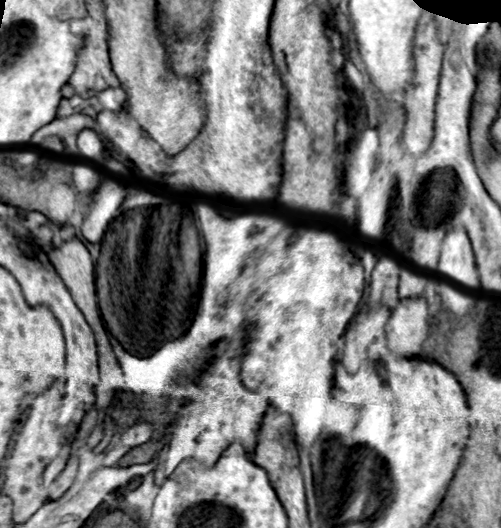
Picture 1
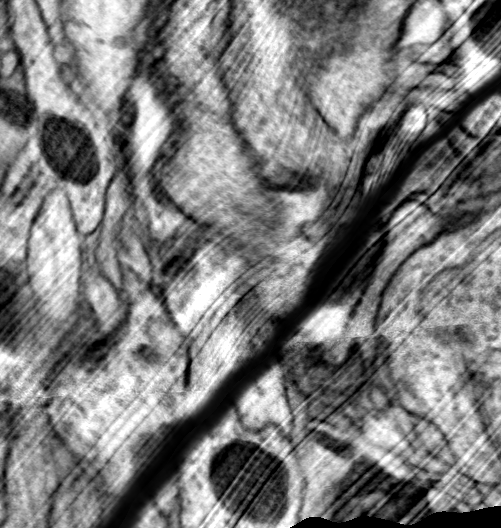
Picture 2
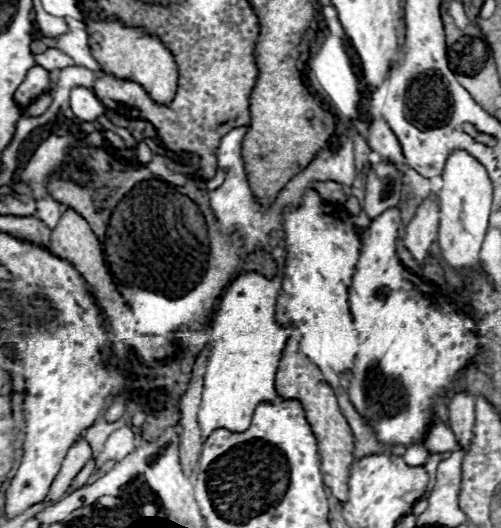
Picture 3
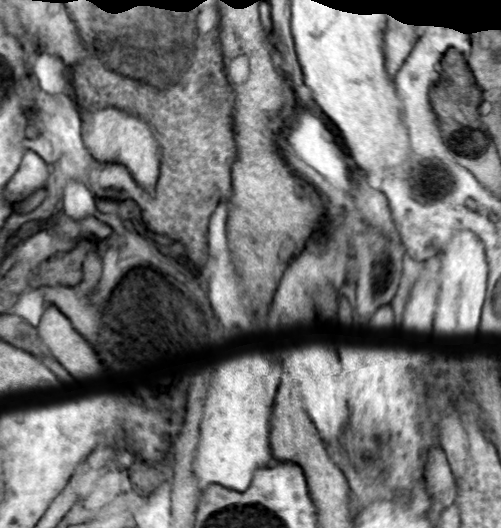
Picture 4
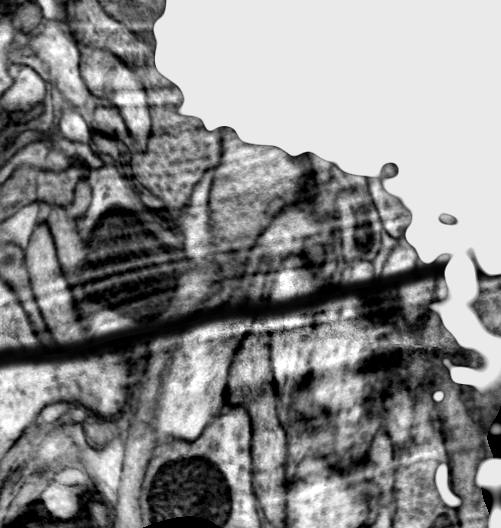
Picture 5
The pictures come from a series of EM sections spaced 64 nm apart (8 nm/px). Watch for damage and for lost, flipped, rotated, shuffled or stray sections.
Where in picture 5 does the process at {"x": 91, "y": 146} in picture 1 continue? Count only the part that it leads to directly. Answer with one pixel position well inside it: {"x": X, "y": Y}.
{"x": 74, "y": 128}

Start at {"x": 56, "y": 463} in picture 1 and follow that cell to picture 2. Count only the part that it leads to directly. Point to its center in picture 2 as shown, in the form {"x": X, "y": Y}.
{"x": 434, "y": 441}

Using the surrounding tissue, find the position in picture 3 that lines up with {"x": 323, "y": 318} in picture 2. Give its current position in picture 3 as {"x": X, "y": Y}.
{"x": 159, "y": 314}

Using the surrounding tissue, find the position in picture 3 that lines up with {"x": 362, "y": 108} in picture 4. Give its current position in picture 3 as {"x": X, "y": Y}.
{"x": 377, "y": 22}

